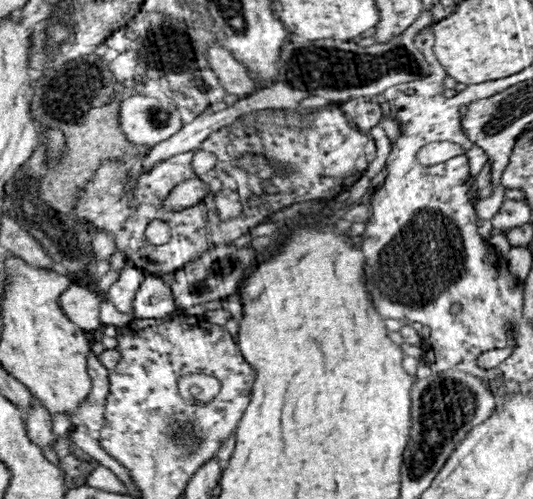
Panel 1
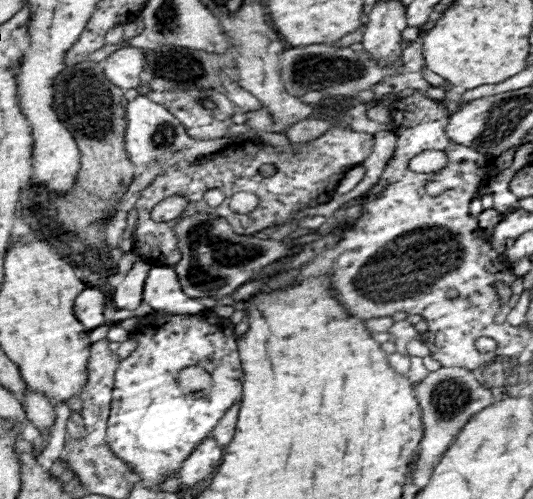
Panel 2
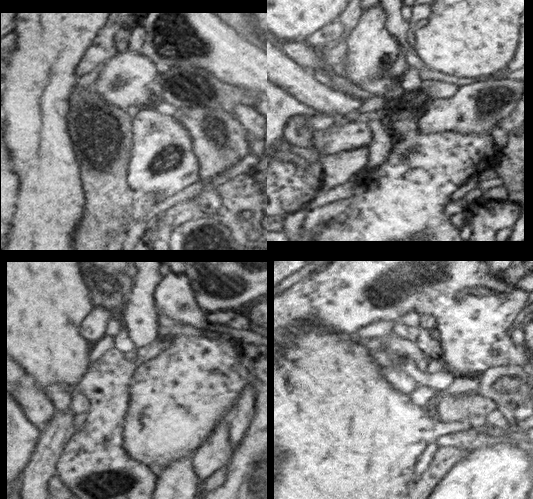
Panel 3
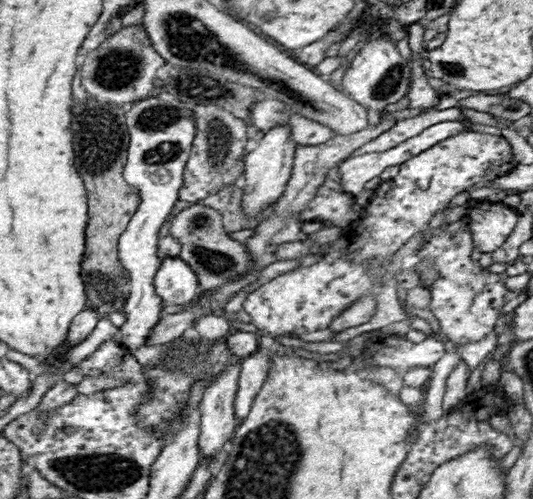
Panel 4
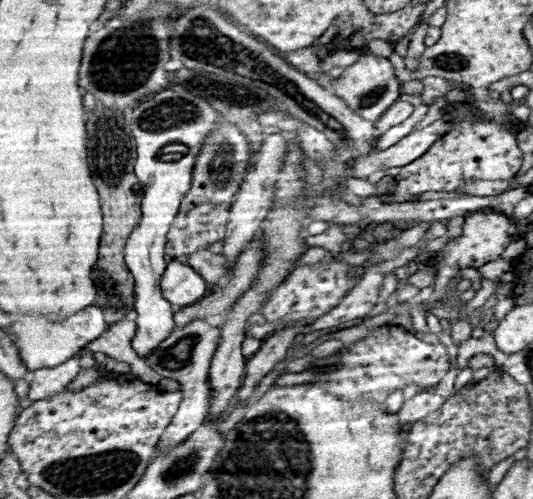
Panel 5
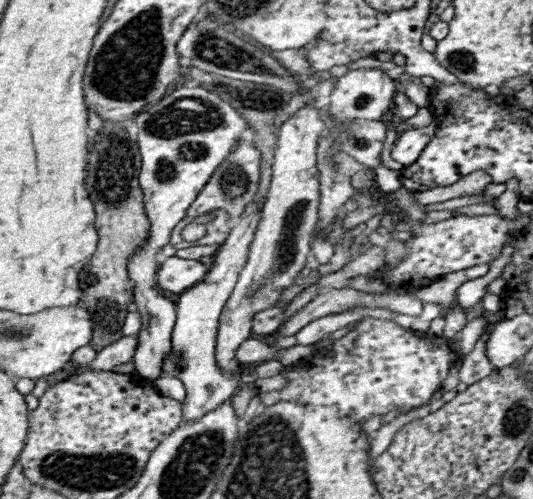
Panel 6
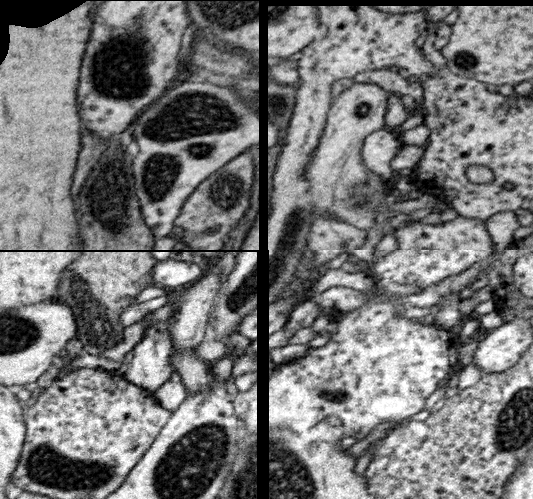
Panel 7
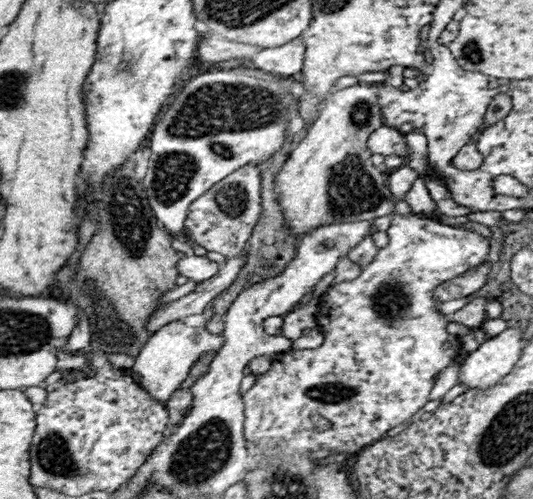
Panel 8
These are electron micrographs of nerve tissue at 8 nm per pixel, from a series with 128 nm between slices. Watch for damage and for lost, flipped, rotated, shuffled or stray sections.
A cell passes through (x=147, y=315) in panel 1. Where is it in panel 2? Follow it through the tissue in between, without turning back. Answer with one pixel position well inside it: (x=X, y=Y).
(x=164, y=292)

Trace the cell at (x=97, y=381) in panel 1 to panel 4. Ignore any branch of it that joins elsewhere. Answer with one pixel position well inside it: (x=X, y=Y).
(x=95, y=450)

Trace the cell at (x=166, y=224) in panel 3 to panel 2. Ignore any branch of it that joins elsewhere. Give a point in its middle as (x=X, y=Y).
(x=309, y=173)

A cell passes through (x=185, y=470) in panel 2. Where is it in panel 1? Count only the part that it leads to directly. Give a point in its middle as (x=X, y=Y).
(x=198, y=496)

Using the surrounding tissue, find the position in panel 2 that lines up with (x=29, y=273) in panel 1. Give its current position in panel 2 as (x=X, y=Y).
(x=37, y=275)

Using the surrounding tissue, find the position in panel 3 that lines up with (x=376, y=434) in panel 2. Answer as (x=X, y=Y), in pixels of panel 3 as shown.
(x=383, y=445)

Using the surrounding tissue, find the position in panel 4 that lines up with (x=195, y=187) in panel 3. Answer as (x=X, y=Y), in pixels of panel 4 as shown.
(x=188, y=174)

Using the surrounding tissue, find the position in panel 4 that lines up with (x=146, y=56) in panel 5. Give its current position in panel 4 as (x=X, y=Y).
(x=144, y=61)

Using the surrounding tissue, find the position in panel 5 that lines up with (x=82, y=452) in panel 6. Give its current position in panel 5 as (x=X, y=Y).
(x=78, y=455)

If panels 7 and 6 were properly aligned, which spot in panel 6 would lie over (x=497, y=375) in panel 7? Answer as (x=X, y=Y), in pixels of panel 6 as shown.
(x=495, y=376)

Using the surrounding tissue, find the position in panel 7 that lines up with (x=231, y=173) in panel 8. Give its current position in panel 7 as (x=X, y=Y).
(x=226, y=170)

